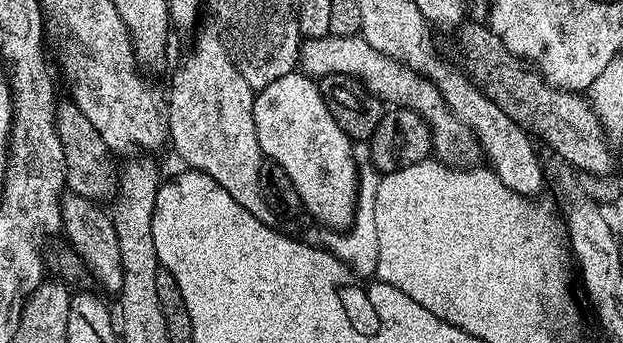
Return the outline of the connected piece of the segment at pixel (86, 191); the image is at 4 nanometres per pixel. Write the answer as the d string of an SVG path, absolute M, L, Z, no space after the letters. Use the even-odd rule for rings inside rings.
M71 100L58 101L55 106L57 119L57 135L63 144L65 153L65 185L68 193L78 194L98 204L112 199L119 181L119 170L109 163L111 152L107 144L103 144L103 136L95 132L91 120L79 112L79 108Z

